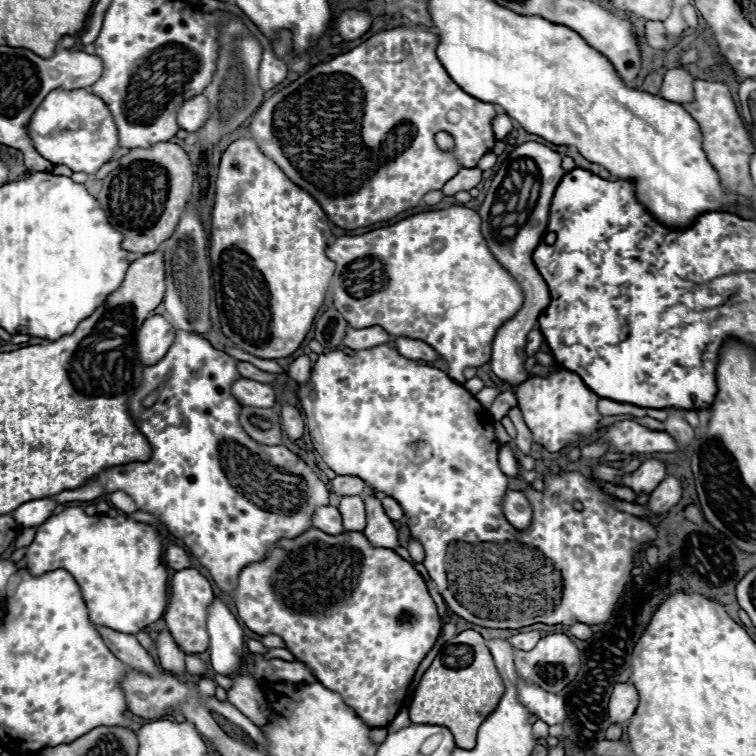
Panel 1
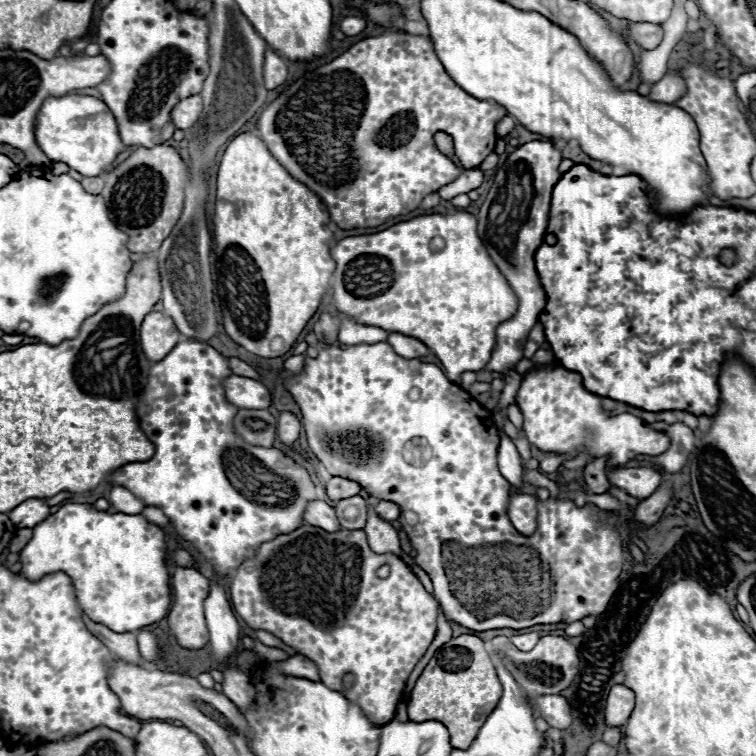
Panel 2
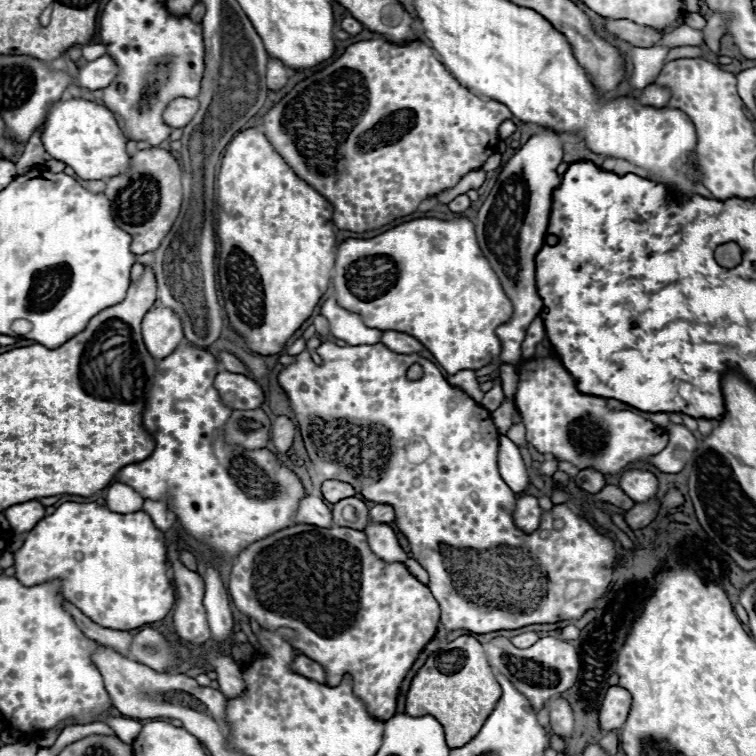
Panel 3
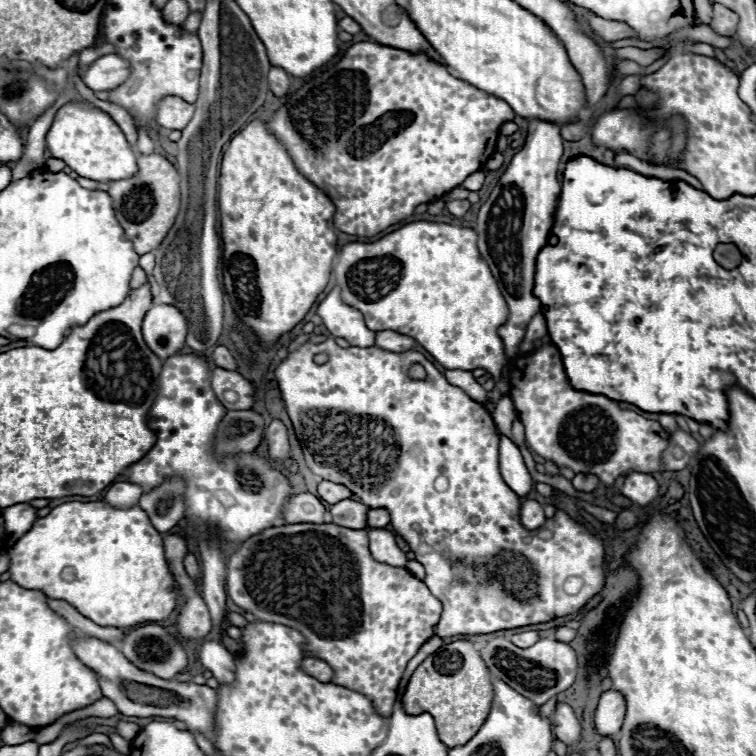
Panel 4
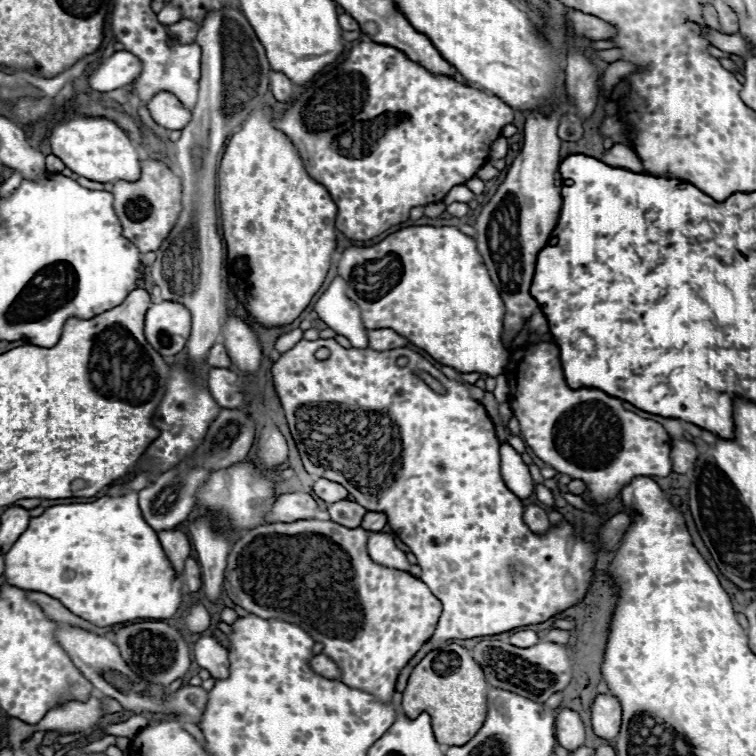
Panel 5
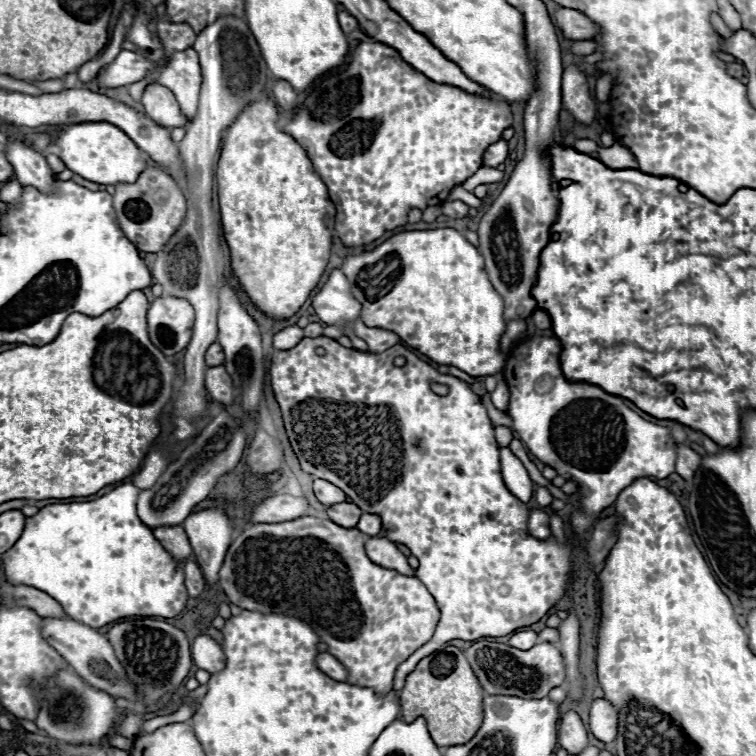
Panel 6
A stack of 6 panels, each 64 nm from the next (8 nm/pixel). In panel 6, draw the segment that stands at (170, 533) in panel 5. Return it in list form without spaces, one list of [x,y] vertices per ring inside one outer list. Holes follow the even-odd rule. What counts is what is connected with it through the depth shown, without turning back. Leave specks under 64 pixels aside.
[[[158,526],[152,528],[156,540],[176,558],[176,560],[184,560],[192,554],[192,548],[188,544],[188,536],[184,534],[182,526]]]

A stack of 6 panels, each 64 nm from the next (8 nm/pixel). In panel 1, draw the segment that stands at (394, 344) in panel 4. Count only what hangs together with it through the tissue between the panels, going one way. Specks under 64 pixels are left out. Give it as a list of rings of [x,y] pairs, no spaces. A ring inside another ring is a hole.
[[[394,338],[396,342],[396,348],[398,352],[404,356],[404,358],[410,358],[410,360],[426,360],[426,362],[432,362],[438,358],[438,354],[426,344],[426,342],[420,342],[420,340],[412,340],[412,338]]]

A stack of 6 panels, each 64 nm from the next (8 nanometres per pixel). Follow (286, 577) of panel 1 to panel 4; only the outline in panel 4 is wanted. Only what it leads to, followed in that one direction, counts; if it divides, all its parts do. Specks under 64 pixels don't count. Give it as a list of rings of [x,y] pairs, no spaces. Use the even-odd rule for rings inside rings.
[[[300,522],[300,524],[284,524],[284,526],[274,526],[268,530],[262,530],[260,534],[254,534],[252,538],[246,538],[230,556],[228,560],[228,574],[226,574],[226,592],[228,596],[234,600],[236,606],[240,606],[246,612],[252,612],[258,620],[264,622],[276,622],[276,624],[286,624],[290,628],[296,628],[304,634],[306,638],[306,652],[310,656],[316,656],[320,660],[326,660],[332,670],[334,670],[334,684],[346,686],[350,690],[356,690],[364,696],[368,696],[372,700],[372,704],[376,706],[376,710],[382,716],[390,716],[392,714],[392,706],[396,700],[396,688],[398,682],[406,670],[406,664],[410,662],[410,658],[420,650],[420,646],[424,642],[428,642],[428,638],[434,636],[434,626],[440,620],[442,614],[442,604],[438,602],[438,598],[434,598],[430,594],[430,590],[426,588],[426,584],[418,578],[414,578],[410,572],[406,572],[406,568],[396,568],[396,566],[388,566],[382,562],[376,562],[370,556],[368,550],[368,534],[366,530],[350,530],[338,524],[310,524],[310,522]]]

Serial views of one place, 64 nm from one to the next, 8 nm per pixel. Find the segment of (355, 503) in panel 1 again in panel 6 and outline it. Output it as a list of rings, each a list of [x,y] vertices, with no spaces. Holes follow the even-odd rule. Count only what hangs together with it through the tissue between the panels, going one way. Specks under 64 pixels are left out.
[[[340,502],[340,504],[332,504],[328,508],[328,516],[332,522],[336,522],[338,526],[344,528],[354,528],[358,524],[358,518],[362,516],[362,510],[356,504],[348,504],[348,502]]]

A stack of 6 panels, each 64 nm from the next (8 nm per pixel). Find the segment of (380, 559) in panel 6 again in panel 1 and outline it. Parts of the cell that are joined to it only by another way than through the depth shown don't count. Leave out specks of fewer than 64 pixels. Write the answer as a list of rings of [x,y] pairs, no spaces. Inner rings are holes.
[[[368,494],[364,498],[366,502],[366,514],[368,514],[368,524],[364,528],[364,534],[368,542],[376,548],[398,548],[398,530],[392,524],[392,520],[384,514],[380,500],[374,494]]]

